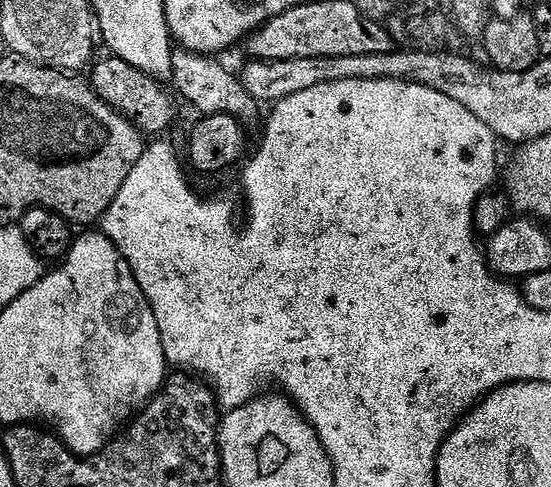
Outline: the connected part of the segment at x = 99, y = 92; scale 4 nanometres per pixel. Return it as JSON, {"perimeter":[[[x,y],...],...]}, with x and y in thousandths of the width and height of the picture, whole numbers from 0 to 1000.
{"perimeter":[[[192,113],[192,119],[178,136],[174,133],[169,136],[171,152],[162,152],[160,158],[171,179],[171,193],[189,211],[196,211],[196,220],[209,224],[216,236],[236,246],[258,275],[299,275],[294,271],[316,248],[318,201],[310,185],[296,168],[261,154],[261,146],[240,138],[240,129],[225,129],[225,121],[216,117]]]}

